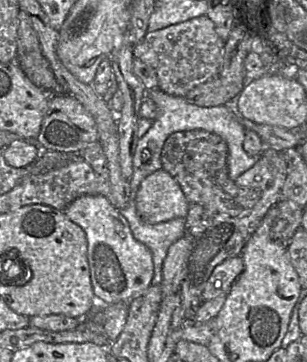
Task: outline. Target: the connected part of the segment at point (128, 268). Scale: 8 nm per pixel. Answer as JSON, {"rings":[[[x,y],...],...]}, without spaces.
{"rings":[[[80,196],[65,208],[64,213],[86,234],[91,283],[95,296],[104,302],[101,305],[129,302],[152,285],[154,265],[151,251],[134,238],[127,219],[105,196]]]}

